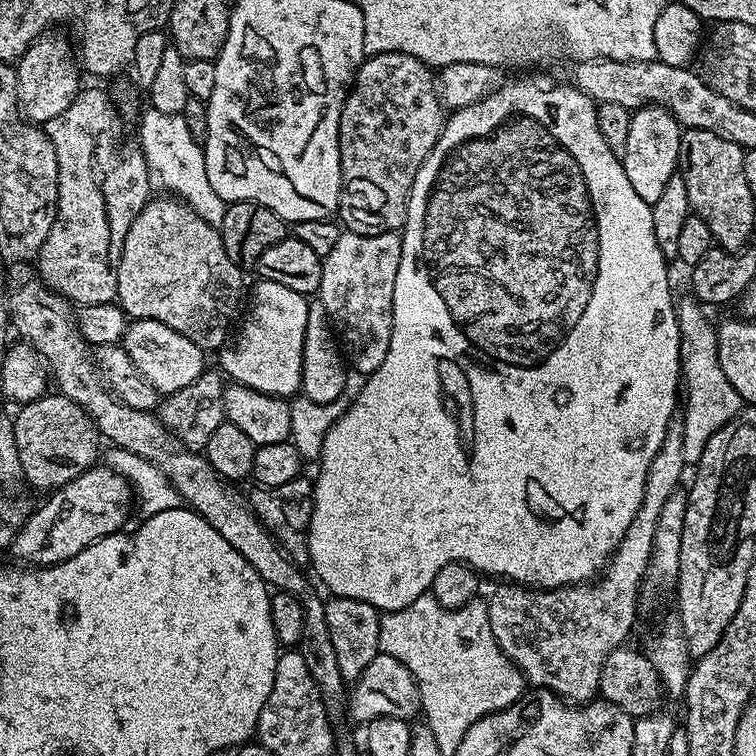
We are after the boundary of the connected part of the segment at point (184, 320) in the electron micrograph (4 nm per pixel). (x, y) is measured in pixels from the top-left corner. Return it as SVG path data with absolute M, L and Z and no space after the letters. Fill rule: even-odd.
M171 194L149 199L148 203L134 218L126 234L126 242L120 251L118 266L118 286L116 300L125 316L132 320L153 320L178 330L194 346L205 350L219 350L224 347L233 331L232 319L237 319L236 307L241 307L240 291L244 288L244 276L240 265L230 262L226 246L220 237L220 229L215 224L198 218L192 207Z

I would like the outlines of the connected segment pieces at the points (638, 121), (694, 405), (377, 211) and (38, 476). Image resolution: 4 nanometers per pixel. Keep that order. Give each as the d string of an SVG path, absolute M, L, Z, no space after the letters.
M656 104L647 108L637 108L630 118L630 135L626 141L626 154L623 156L626 178L630 178L630 186L634 186L638 198L642 202L653 204L658 202L666 182L677 175L680 163L680 123L667 110Z
M699 302L691 303L684 305L681 303L676 309L676 317L680 327L682 416L684 412L684 420L682 419L682 454L684 455L685 465L695 466L699 464L702 458L702 450L706 450L706 442L710 442L710 438L714 438L714 434L718 430L722 430L722 426L726 426L726 422L730 422L740 413L742 401L738 390L734 390L734 386L730 386L730 378L726 378L726 374L722 370L722 362L718 362L717 325L714 320L712 324L711 318L708 317L709 309Z
M387 52L377 56L368 56L365 59L356 72L356 78L350 85L350 91L345 95L342 114L340 115L340 183L342 187L340 189L338 216L347 231L357 232L358 234L382 234L383 232L400 232L403 229L408 213L410 190L414 186L414 178L418 174L422 162L426 162L430 150L434 150L434 142L438 142L438 138L442 134L445 119L446 109L440 103L438 80L429 65L423 64L421 60L410 54L402 54L401 52Z
M45 394L17 412L20 413L12 420L14 446L18 446L18 458L27 483L36 488L58 490L97 463L102 437L90 414L86 414L78 402L59 394Z

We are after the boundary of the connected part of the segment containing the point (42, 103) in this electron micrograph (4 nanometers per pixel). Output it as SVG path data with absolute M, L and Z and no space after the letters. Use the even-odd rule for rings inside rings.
M45 34L38 37L15 65L18 78L18 98L23 119L29 124L47 126L50 118L58 118L70 102L82 91L82 68L77 53L64 36Z

